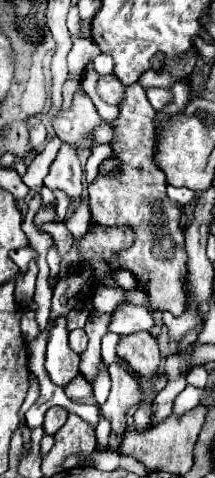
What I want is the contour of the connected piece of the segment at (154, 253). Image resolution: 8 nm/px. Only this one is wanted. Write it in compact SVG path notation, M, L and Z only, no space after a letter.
M139 84L127 86L125 104L121 104L121 114L113 128L117 136L111 140L113 154L121 158L119 172L115 176L97 176L93 184L89 184L89 206L91 220L103 226L119 226L131 224L135 230L135 244L129 252L121 252L111 266L125 268L133 272L137 278L137 286L145 290L153 306L159 310L169 310L173 316L183 314L185 306L185 280L187 280L187 252L185 252L185 236L179 226L181 208L175 206L167 194L167 180L161 168L155 164L155 128L151 108L145 90Z

